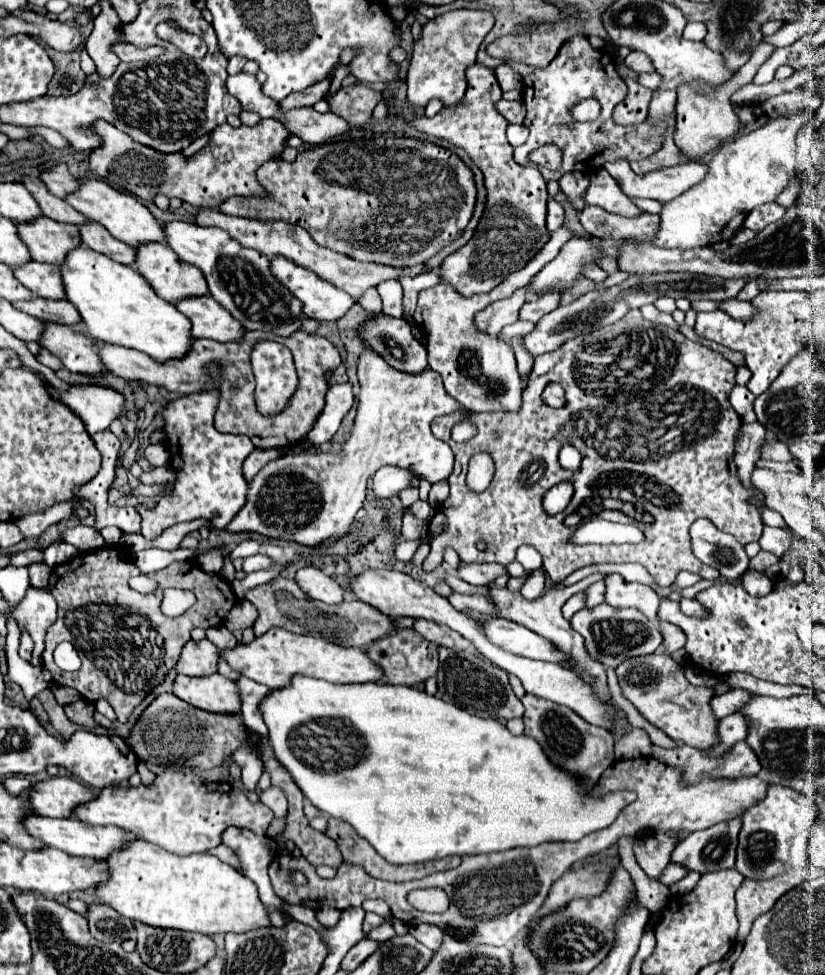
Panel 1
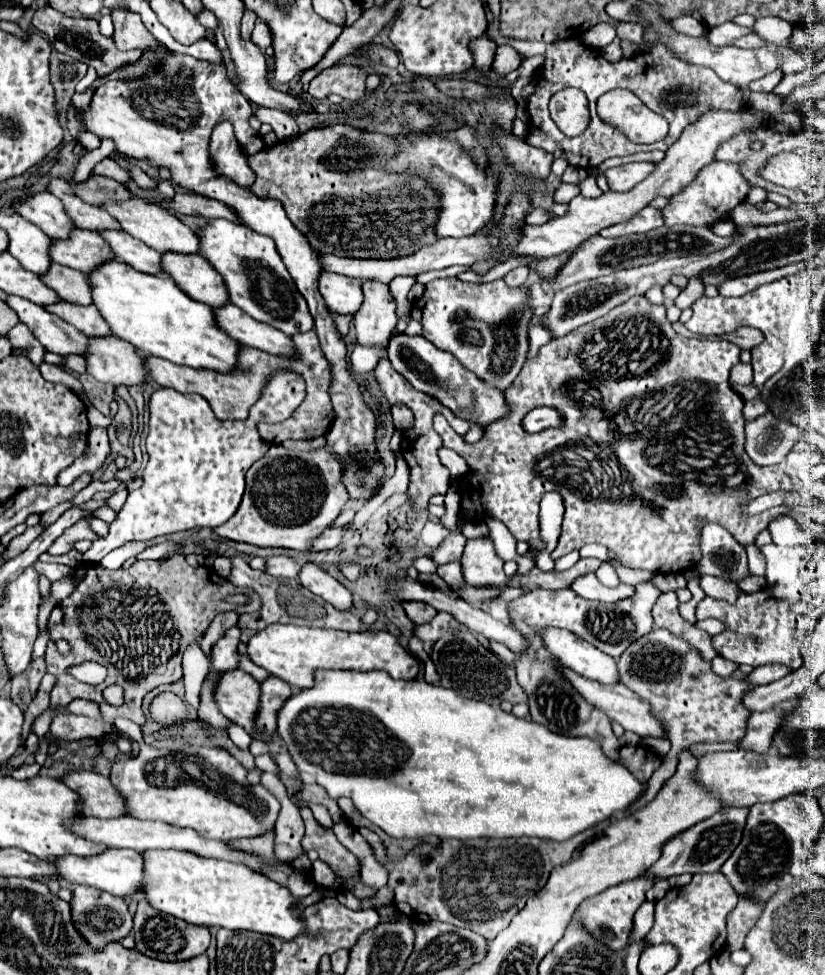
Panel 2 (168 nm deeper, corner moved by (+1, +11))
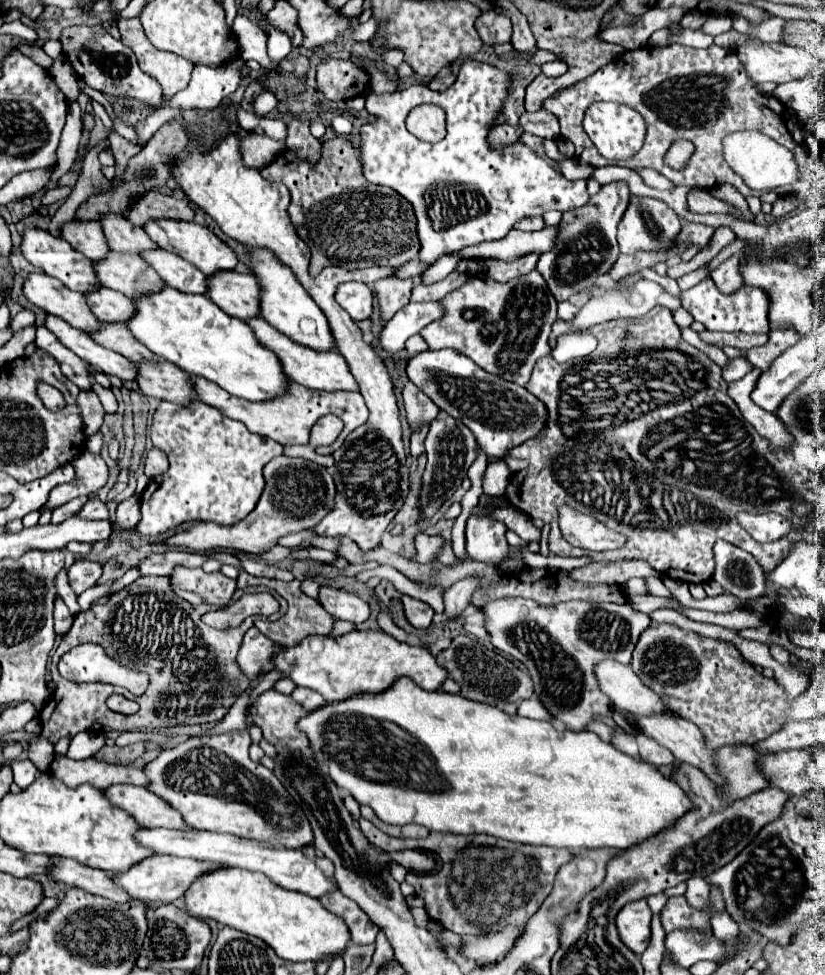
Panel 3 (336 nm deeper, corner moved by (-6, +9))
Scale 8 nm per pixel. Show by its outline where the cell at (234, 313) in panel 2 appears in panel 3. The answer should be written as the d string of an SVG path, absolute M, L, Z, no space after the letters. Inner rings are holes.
M261 317L249 319L247 323L255 331L257 339L265 347L269 347L283 361L283 371L287 371L287 377L291 377L295 383L299 383L303 387L309 387L309 389L317 389L317 391L359 391L359 385L357 385L355 377L351 375L351 371L347 367L347 361L343 359L343 355L339 351L319 353L319 351L311 351L307 347L299 347L297 343L291 343L291 339L287 339L285 335L275 331Z

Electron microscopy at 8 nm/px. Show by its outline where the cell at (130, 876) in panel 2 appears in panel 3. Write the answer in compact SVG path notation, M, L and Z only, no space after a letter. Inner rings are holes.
M153 855L143 859L141 863L133 865L127 873L117 873L115 875L115 883L119 883L119 887L123 887L131 897L143 901L143 903L175 903L179 899L183 899L187 887L191 887L191 883L195 883L195 879L199 879L199 875L211 873L219 867L227 867L227 865L219 865L219 863L207 863L207 861L197 861L197 859L183 859L183 857L173 857L173 855Z

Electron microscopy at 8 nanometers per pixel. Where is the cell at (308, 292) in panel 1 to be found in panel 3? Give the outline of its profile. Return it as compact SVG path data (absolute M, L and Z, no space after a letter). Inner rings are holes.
M343 283L335 293L335 301L353 317L353 321L369 319L373 313L373 293L365 283Z

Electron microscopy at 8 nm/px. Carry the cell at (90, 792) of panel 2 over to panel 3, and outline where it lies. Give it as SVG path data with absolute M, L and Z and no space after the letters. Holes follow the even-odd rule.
M111 785L105 795L113 805L131 813L143 827L165 827L177 831L193 829L183 823L179 811L175 811L169 803L163 803L163 799L159 799L159 795L153 795L147 787Z

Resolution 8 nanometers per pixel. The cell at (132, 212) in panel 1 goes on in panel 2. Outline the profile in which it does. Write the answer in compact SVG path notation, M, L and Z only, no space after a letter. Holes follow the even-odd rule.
M132 195L128 201L114 201L114 203L102 203L100 205L102 209L106 209L108 213L112 213L112 217L116 217L116 221L120 221L120 227L144 241L148 247L156 249L158 253L166 253L166 251L176 251L176 253L196 253L198 249L198 237L196 233L186 227L178 217L174 217L168 209L160 207L160 205L154 205L142 197L136 197Z

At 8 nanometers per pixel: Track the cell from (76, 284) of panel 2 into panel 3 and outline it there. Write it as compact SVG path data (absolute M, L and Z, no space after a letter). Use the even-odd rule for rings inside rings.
M107 287L87 293L87 303L101 323L127 323L127 319L135 315L135 303Z

